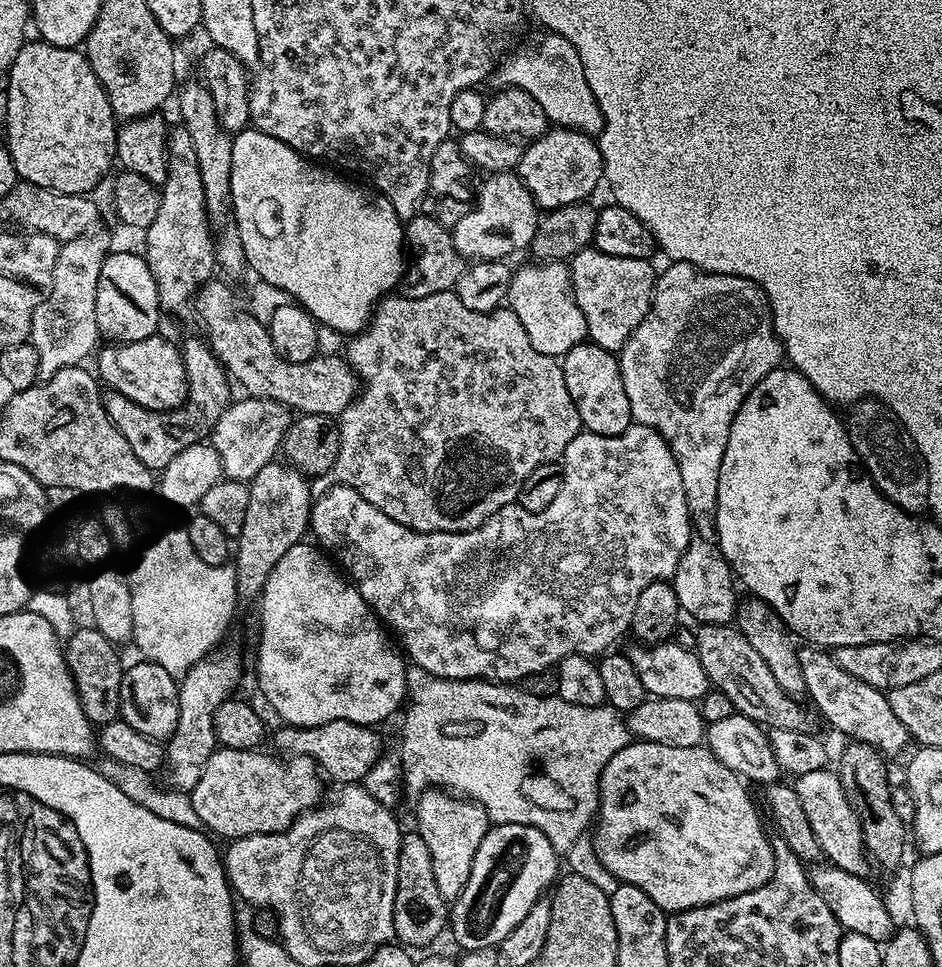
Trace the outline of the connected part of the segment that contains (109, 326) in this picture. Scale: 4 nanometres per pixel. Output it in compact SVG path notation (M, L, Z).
M109 251L102 262L102 274L98 274L98 298L96 317L101 337L105 341L125 344L142 342L142 338L157 335L162 317L160 299L150 266L143 255L132 252Z

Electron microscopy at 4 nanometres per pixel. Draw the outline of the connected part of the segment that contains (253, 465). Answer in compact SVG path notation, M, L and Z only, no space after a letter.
M249 396L242 398L233 401L223 412L212 428L210 443L220 456L223 475L230 480L249 483L258 470L273 463L277 457L283 445L284 434L292 425L294 414L290 408L272 399Z

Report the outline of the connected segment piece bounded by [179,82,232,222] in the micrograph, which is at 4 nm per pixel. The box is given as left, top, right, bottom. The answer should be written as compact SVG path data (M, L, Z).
M193 82L180 92L180 120L179 123L186 130L190 130L190 139L194 142L194 151L198 154L198 174L202 182L204 208L208 211L209 221L216 222L230 212L232 191L230 190L230 158L232 157L232 136L220 125L218 114L215 112L214 102L203 84Z

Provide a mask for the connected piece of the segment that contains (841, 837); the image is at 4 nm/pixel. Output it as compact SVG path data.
M828 768L810 770L810 774L795 777L794 787L798 798L802 798L806 819L818 837L823 859L835 868L841 868L855 876L864 876L868 866L870 867L870 860L864 847L860 819L847 801L839 775Z

